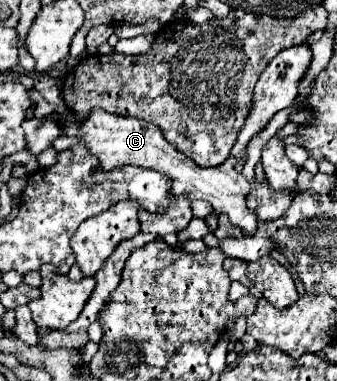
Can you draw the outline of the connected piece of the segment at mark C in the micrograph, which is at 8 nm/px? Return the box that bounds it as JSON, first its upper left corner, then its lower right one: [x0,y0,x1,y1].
[61,109,257,235]

